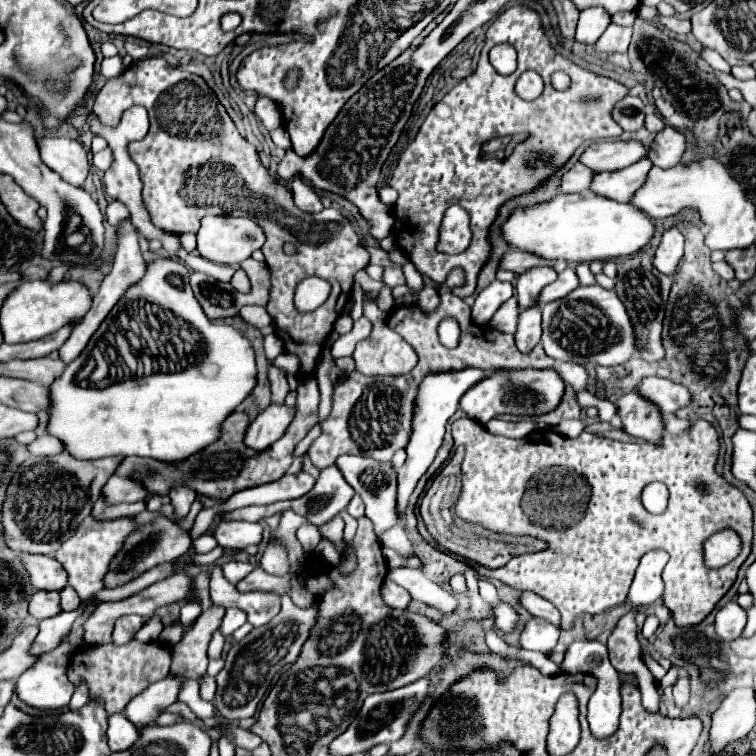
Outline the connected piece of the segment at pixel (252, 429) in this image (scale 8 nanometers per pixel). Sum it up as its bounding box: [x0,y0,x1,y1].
[245,404,295,450]

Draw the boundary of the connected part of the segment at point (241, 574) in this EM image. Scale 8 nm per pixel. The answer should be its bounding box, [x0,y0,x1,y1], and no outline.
[223,562,253,584]

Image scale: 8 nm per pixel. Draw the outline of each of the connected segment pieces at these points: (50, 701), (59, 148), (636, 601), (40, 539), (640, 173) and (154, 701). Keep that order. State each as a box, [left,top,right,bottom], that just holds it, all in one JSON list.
[[15,642,75,710],[39,136,89,186],[629,550,669,608],[3,452,123,556],[591,158,651,202],[125,674,183,728]]

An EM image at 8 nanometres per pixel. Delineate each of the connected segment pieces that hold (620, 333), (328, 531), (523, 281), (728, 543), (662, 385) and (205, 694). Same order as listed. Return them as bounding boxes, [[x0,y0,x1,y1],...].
[[541,284,639,366],[321,516,343,542],[517,268,557,308],[705,530,741,568],[635,376,691,414],[199,674,215,702]]

